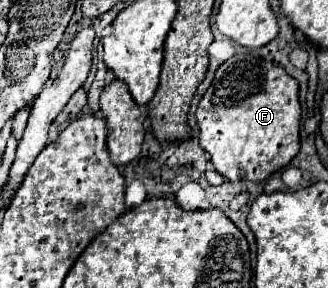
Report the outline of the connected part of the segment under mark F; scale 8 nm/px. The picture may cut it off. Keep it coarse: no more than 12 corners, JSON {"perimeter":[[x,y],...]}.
{"perimeter":[[232,56],[198,110],[226,180],[264,182],[300,150],[298,82]]}

